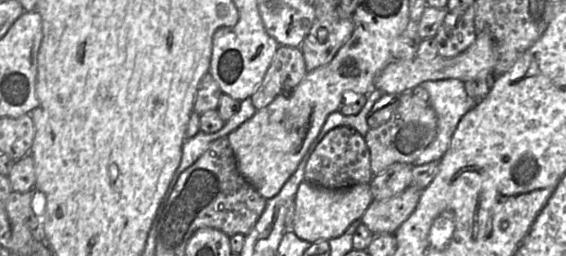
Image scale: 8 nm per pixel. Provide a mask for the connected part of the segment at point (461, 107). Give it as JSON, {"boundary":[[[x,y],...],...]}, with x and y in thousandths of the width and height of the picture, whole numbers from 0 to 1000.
{"boundary":[[[813,313],[751,316],[742,336],[758,363],[758,414],[772,449],[772,531],[733,625],[735,645],[779,629],[814,461],[839,414]]]}

